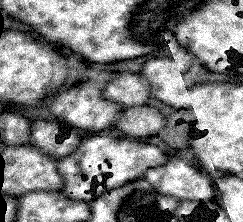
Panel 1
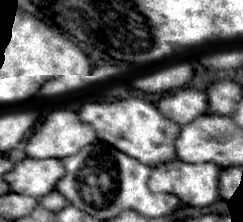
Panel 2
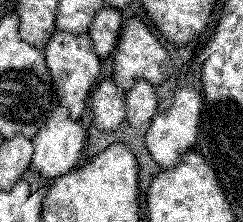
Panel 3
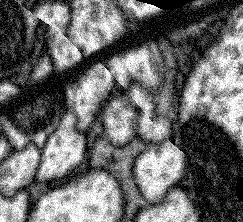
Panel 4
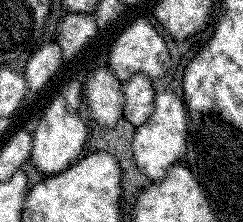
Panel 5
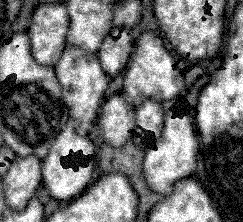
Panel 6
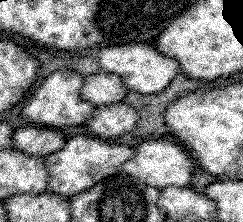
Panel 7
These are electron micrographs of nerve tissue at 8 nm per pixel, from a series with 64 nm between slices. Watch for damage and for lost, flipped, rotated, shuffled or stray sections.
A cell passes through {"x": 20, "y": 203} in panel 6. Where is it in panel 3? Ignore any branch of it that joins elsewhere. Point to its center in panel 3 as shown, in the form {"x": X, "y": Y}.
{"x": 15, "y": 157}

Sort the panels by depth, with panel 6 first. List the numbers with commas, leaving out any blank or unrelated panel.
6, 5, 3, 7, 4, 2, 1

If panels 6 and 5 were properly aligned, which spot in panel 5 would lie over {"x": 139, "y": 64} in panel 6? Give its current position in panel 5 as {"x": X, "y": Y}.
{"x": 127, "y": 41}

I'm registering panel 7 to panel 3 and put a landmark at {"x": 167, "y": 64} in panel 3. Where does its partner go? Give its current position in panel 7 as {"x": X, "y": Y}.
{"x": 60, "y": 72}

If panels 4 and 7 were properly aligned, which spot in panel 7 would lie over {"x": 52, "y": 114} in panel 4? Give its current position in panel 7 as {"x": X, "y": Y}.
{"x": 127, "y": 186}

